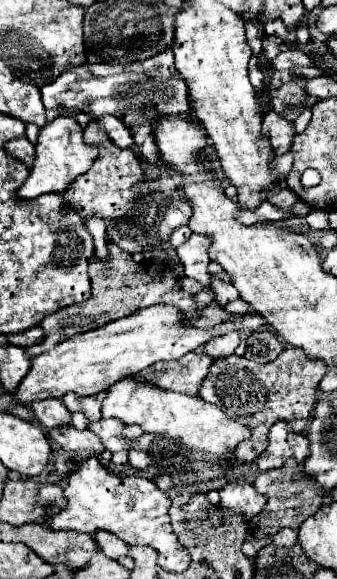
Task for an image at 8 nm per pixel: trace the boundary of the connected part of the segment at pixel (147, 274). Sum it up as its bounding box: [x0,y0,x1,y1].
[29,241,243,357]

